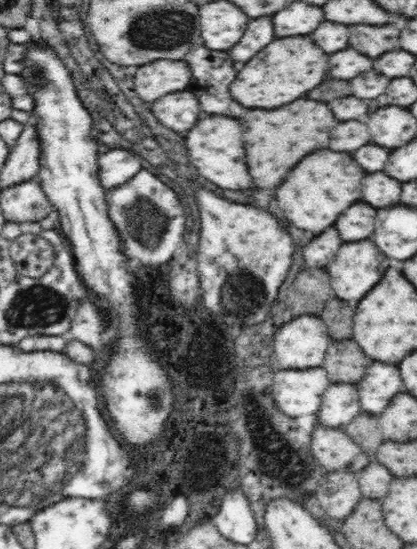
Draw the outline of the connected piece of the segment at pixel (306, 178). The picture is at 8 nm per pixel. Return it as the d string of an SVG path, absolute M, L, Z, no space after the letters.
M331 149L315 151L303 157L277 189L279 209L295 227L319 235L323 229L331 227L349 205L361 201L363 175L363 169L349 153L335 153Z

